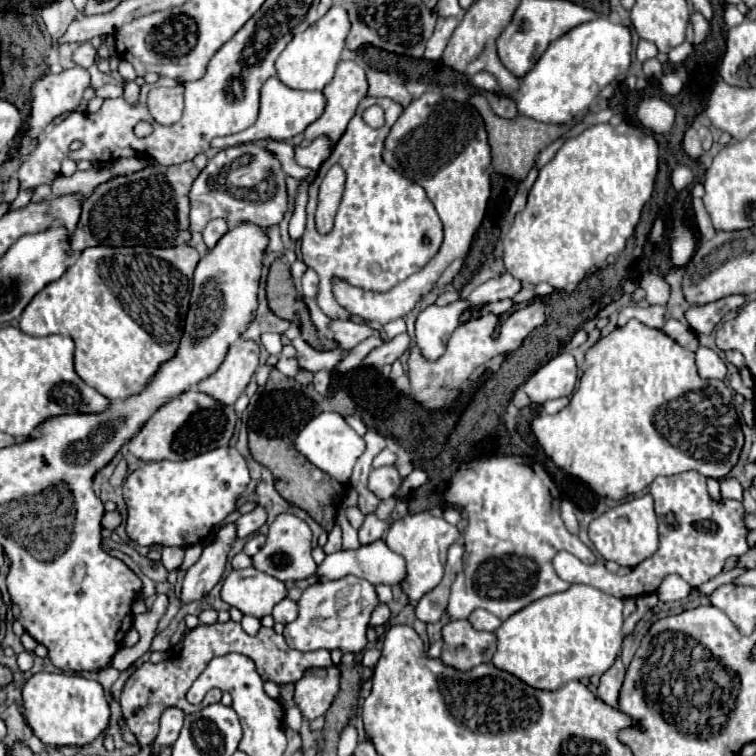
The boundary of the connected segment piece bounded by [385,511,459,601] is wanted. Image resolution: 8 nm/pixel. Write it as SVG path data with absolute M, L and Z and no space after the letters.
M427 511L417 515L405 515L403 519L397 519L391 525L385 543L391 551L399 553L407 563L405 565L407 575L405 581L401 581L401 589L407 593L411 601L419 601L427 591L431 591L441 583L445 559L447 559L447 547L457 539L459 539L459 531L455 525L449 525L445 519L437 519Z

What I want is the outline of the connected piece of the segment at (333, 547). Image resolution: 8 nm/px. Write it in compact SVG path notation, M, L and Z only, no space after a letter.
M335 525L335 529L329 533L329 539L327 539L327 543L325 543L323 551L329 555L329 553L339 551L339 549L341 549L341 529Z

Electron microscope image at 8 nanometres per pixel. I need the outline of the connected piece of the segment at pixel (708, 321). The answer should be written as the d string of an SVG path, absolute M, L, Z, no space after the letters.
M729 295L719 301L707 303L707 305L697 305L687 311L687 323L693 327L697 333L711 333L713 327L729 313L739 309L745 303L745 295Z

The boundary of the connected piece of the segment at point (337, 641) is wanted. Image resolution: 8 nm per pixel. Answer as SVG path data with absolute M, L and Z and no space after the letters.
M343 577L337 581L317 581L303 589L297 601L299 613L293 623L285 625L285 641L297 651L317 651L317 649L339 649L341 653L359 653L367 645L367 625L371 611L377 607L379 599L375 587L365 579Z

